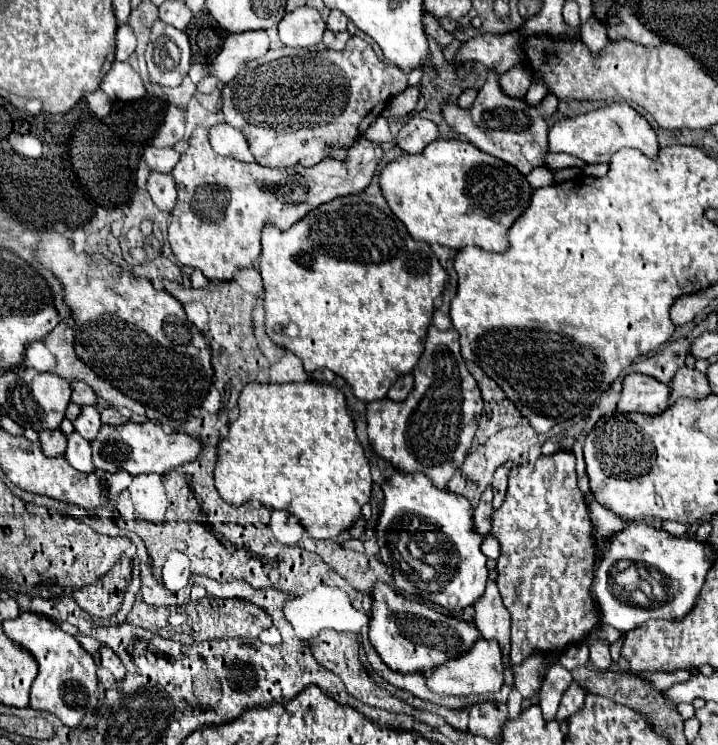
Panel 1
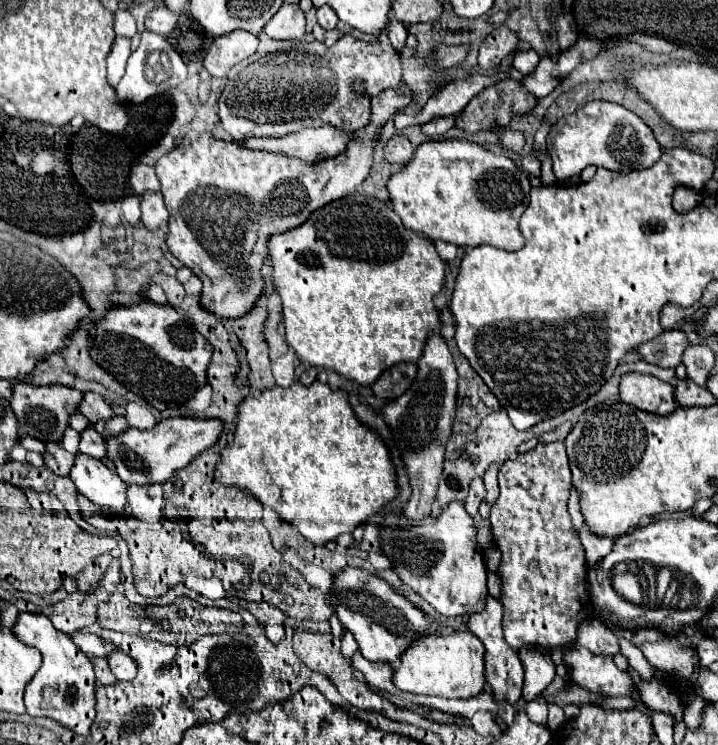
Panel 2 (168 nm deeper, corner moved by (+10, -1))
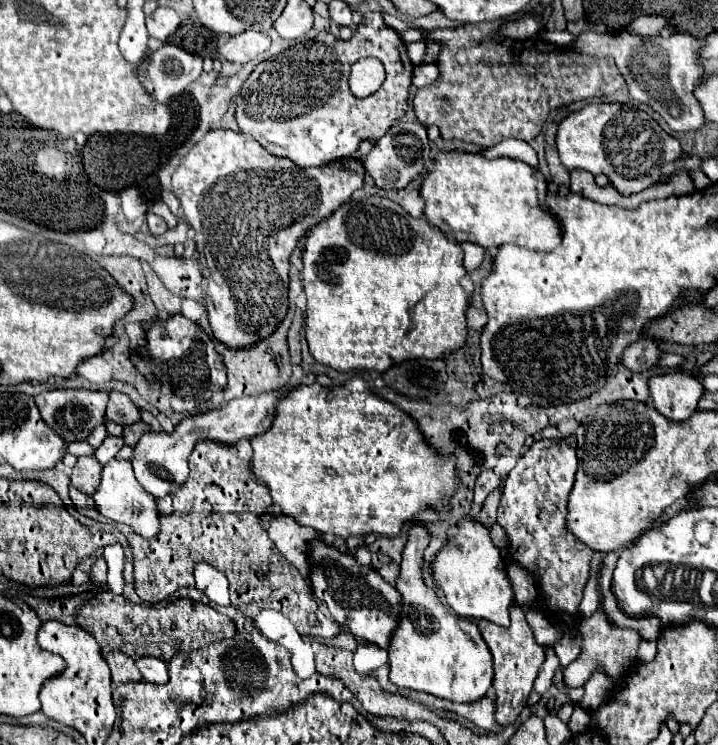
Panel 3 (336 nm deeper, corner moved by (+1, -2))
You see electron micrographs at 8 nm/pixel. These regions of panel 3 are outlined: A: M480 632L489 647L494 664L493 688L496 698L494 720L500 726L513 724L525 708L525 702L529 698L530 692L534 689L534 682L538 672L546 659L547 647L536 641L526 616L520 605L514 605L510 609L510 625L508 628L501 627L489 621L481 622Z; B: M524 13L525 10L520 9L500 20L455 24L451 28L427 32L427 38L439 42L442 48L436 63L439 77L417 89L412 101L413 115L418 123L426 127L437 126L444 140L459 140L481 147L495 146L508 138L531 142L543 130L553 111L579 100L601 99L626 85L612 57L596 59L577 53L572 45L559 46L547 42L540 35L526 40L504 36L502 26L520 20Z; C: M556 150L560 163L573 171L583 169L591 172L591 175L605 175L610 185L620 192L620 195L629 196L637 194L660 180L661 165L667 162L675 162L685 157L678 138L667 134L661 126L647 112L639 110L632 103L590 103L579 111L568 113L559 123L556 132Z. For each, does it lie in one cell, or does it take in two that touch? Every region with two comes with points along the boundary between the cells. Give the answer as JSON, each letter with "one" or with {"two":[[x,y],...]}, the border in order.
{"A":"one","B":"one","C":"one"}

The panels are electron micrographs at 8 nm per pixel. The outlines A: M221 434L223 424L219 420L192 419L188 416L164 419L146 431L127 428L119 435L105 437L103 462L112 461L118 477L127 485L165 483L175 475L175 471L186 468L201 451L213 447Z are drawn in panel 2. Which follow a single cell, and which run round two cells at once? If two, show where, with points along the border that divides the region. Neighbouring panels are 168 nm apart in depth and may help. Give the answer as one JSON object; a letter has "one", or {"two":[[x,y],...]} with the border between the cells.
{"A":"one"}

